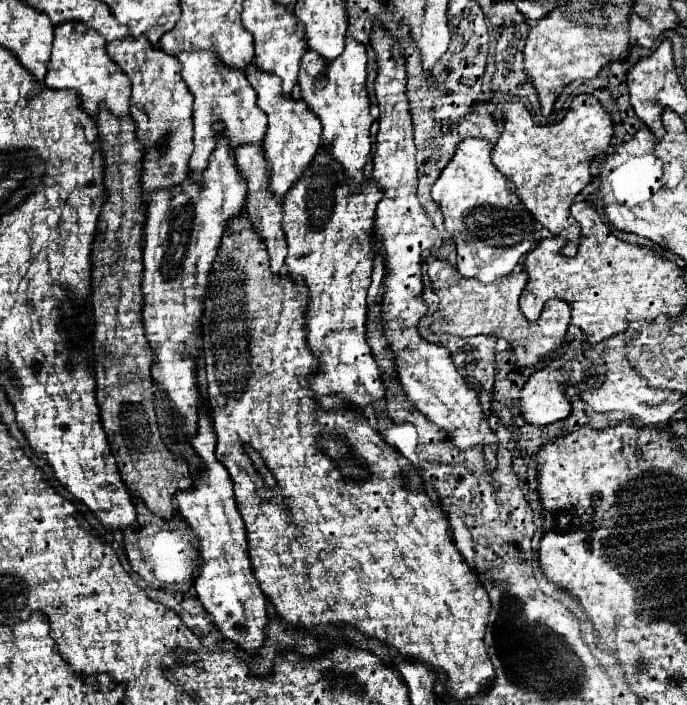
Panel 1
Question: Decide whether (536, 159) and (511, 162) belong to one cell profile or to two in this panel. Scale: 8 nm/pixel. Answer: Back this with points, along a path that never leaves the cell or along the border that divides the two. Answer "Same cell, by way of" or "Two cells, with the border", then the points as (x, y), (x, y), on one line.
Same cell, by way of (524, 156)

